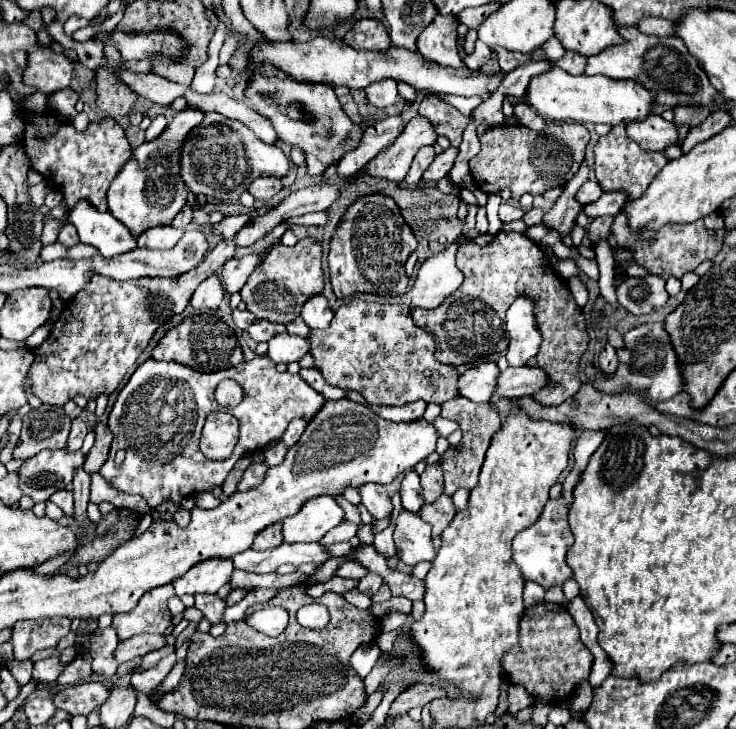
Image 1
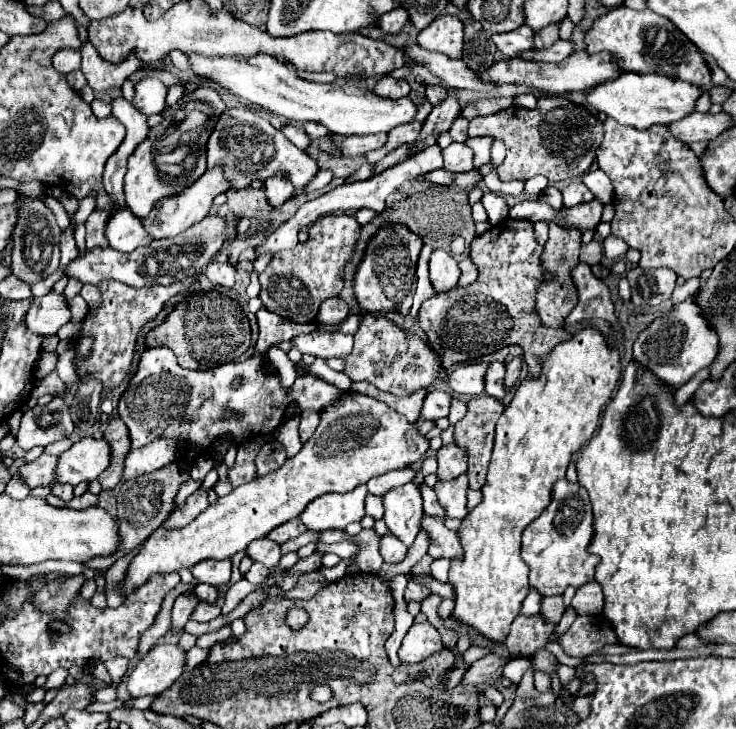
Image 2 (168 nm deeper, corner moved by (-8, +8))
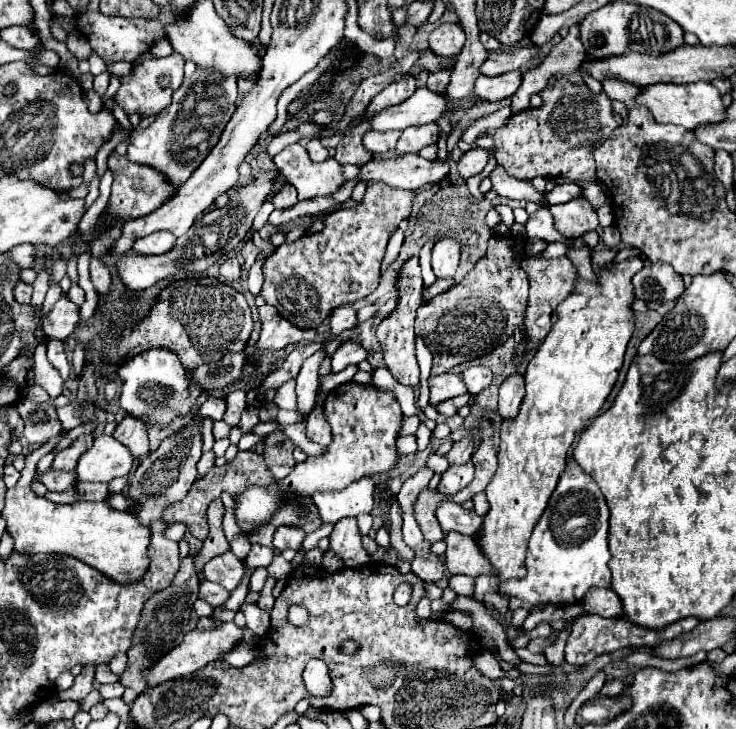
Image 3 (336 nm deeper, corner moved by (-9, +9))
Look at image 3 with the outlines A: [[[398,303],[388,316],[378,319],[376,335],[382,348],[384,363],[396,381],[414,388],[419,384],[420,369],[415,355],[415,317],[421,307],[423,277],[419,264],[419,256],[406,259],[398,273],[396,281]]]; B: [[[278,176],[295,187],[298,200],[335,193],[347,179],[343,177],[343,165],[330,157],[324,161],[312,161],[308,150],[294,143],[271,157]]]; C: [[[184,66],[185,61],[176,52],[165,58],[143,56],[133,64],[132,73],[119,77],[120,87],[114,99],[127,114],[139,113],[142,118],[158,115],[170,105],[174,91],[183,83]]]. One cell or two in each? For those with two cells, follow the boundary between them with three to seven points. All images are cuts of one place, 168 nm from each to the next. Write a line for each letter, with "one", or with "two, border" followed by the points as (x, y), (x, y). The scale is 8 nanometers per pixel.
A: one
B: one
C: one

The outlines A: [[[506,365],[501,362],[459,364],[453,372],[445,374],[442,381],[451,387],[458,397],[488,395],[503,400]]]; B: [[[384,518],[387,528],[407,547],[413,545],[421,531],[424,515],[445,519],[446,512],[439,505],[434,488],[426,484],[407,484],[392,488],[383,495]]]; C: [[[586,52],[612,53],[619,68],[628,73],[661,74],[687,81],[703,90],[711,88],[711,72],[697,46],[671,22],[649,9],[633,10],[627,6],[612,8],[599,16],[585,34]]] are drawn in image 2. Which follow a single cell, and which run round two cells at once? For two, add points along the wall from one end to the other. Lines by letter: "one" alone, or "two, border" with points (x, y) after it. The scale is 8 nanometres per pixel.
A: two, border (489, 363), (483, 378), (484, 394)
B: two, border (420, 486), (422, 500), (424, 514)
C: one

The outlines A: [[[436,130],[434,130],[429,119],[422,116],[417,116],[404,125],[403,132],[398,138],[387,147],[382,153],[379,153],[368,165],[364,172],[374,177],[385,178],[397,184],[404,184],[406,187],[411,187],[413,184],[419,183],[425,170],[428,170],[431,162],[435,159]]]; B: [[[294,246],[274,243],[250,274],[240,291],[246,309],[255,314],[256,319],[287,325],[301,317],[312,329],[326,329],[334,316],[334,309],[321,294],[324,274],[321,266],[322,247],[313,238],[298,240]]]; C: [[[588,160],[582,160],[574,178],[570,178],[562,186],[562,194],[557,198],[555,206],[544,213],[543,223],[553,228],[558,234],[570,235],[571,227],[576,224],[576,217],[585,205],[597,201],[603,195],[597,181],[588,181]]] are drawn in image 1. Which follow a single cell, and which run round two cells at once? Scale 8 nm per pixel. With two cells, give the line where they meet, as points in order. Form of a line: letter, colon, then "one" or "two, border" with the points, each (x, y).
A: two, border (432, 145), (424, 145), (414, 155), (403, 183)
B: two, border (320, 293), (315, 293), (303, 302), (300, 308), (300, 316)
C: two, border (588, 181), (575, 195), (576, 200), (583, 207)

